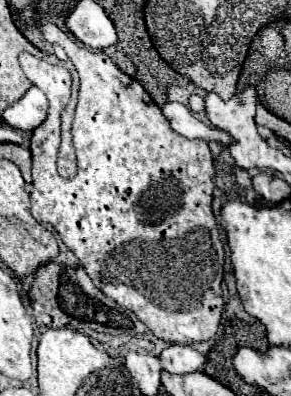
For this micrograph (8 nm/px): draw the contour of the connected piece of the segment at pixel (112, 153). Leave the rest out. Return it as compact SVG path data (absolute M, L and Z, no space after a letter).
M53 23L41 25L43 37L65 49L69 61L79 73L79 101L73 123L73 145L77 153L77 175L63 179L57 173L59 151L59 117L71 95L71 75L29 53L21 53L19 63L25 77L45 91L49 99L47 119L33 131L33 191L31 213L39 223L51 223L61 241L77 255L81 267L119 307L131 309L149 331L165 343L201 343L209 341L221 323L223 311L223 263L225 249L219 239L217 219L213 215L213 155L205 141L189 141L171 129L159 105L149 97L139 81L119 71L111 57L99 49L87 49L75 43Z

